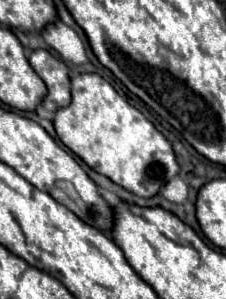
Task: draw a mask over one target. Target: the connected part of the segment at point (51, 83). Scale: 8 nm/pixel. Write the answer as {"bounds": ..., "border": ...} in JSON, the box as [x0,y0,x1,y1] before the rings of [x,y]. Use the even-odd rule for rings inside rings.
{"bounds":[29,50,71,112],"border":[[[33,50],[29,56],[29,62],[49,90],[49,94],[43,100],[43,106],[55,112],[71,104],[71,80],[69,80],[69,68],[65,66],[65,62],[55,58],[47,50]]]}

